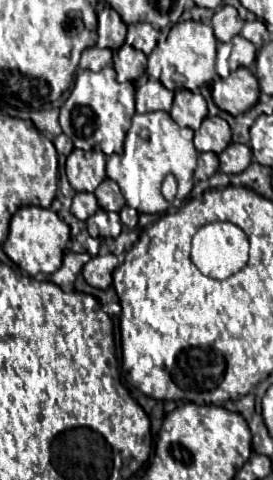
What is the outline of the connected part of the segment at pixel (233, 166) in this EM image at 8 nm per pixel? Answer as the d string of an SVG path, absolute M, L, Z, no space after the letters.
M231 143L221 155L219 155L219 163L221 163L221 171L231 175L231 173L241 173L251 165L253 157L251 157L251 149L247 145L241 143Z

